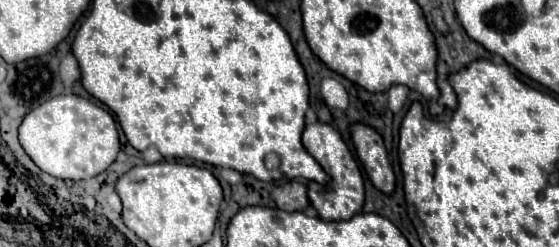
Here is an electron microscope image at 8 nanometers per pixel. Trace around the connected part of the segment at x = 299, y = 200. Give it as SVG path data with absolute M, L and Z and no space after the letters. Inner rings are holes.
M288 180L288 182L284 182L284 184L274 186L272 198L274 198L274 202L276 202L276 206L278 206L280 210L288 210L288 212L306 210L306 208L310 206L308 188L306 188L306 184L300 182L300 180Z

